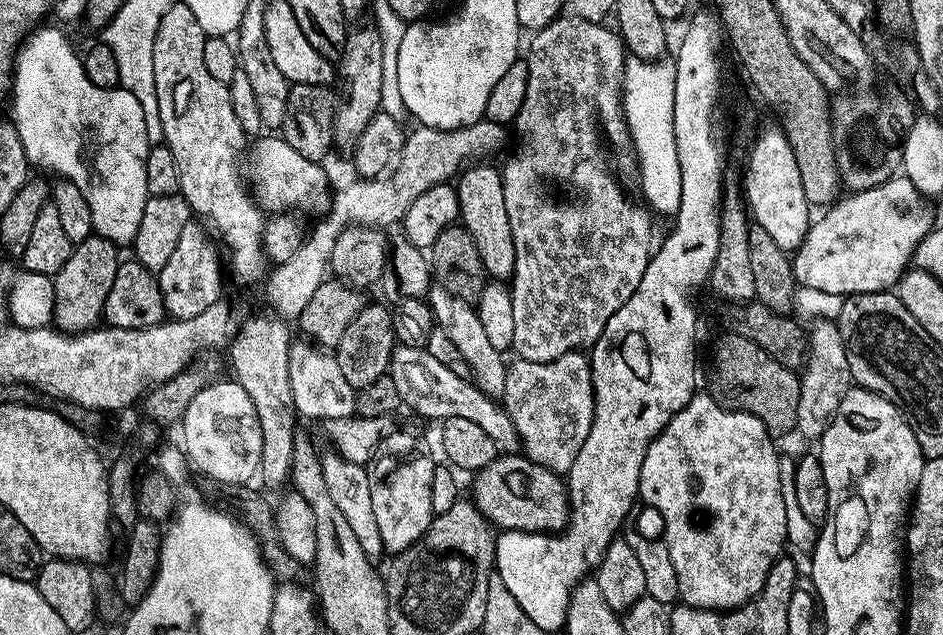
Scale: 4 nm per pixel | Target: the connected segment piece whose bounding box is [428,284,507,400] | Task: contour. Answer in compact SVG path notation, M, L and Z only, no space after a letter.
M437 284L429 289L428 305L437 327L440 327L450 338L450 342L458 347L458 352L467 363L473 383L488 397L495 400L501 399L505 390L507 363L503 360L505 359L503 353L492 347L480 322L477 309L469 301L450 294L444 287Z

